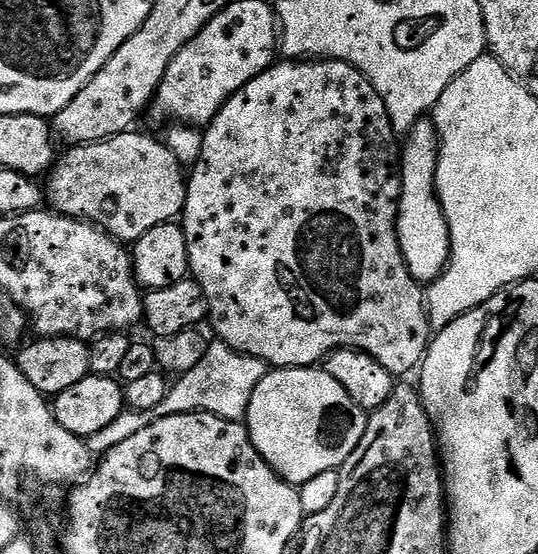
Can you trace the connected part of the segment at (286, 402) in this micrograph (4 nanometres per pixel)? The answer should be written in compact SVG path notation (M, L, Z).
M321 367L270 368L259 387L255 387L255 395L251 395L251 403L245 416L249 437L259 455L276 473L280 473L288 485L294 487L307 483L307 479L315 479L315 475L323 475L323 471L340 470L351 451L359 447L365 434L366 420L366 410L359 408L355 399L347 395L345 388Z

